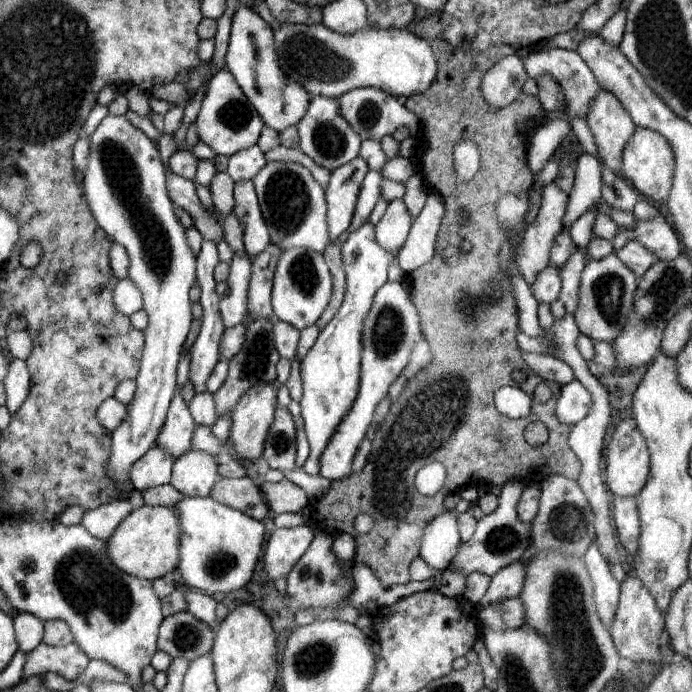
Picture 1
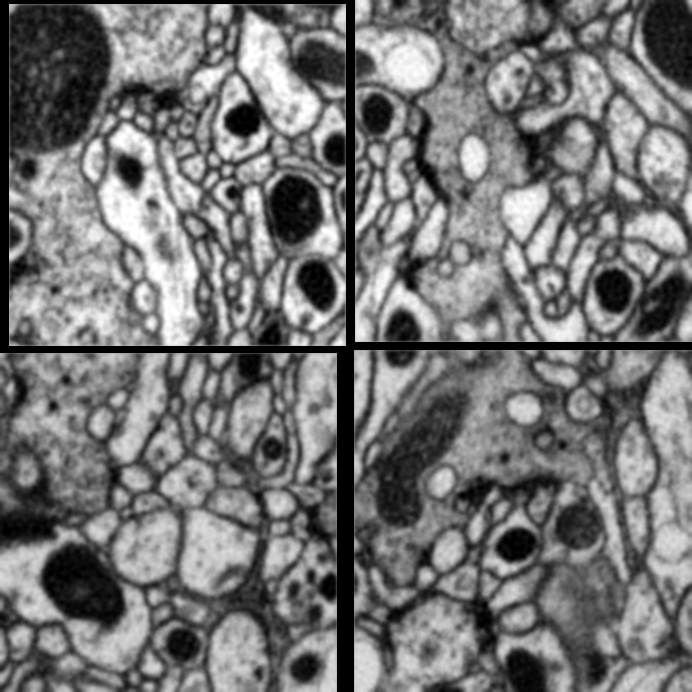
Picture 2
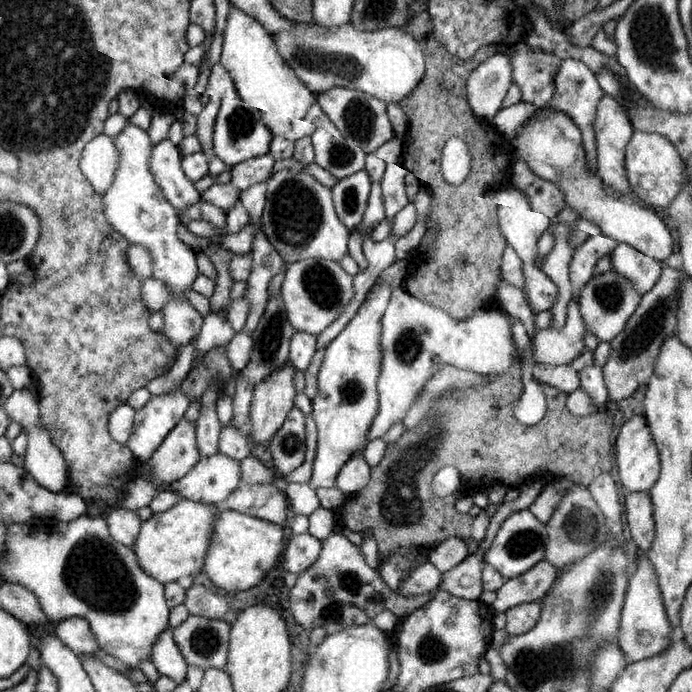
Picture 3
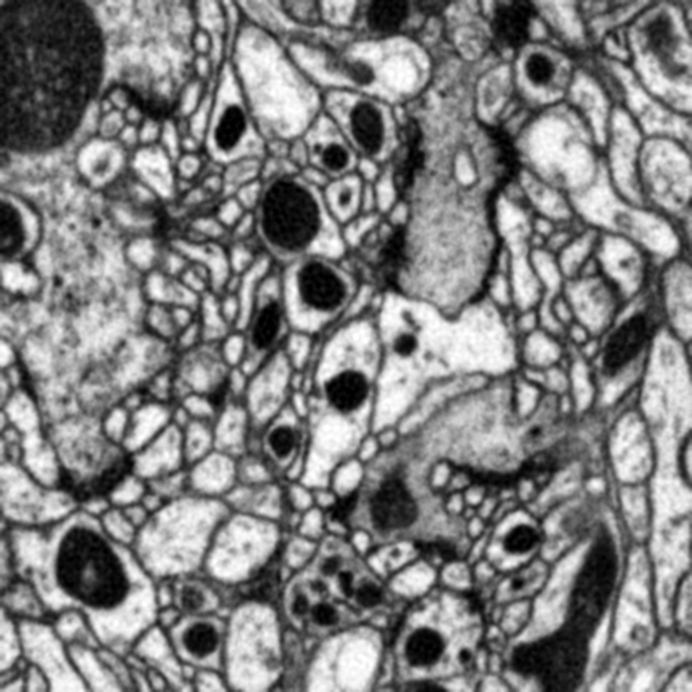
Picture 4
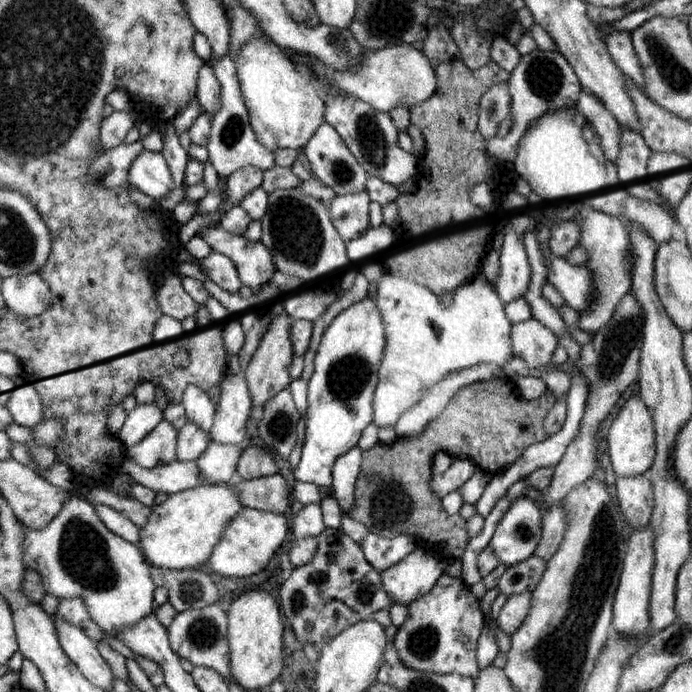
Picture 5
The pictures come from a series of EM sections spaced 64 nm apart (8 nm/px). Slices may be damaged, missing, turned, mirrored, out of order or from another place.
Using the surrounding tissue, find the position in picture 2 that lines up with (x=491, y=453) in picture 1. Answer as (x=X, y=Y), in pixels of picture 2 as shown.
(x=498, y=457)

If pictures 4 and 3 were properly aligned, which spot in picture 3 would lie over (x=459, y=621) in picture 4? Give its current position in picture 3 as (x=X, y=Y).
(x=467, y=624)

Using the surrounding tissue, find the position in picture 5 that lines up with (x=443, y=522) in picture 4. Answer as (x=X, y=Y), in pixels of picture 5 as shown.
(x=441, y=515)

